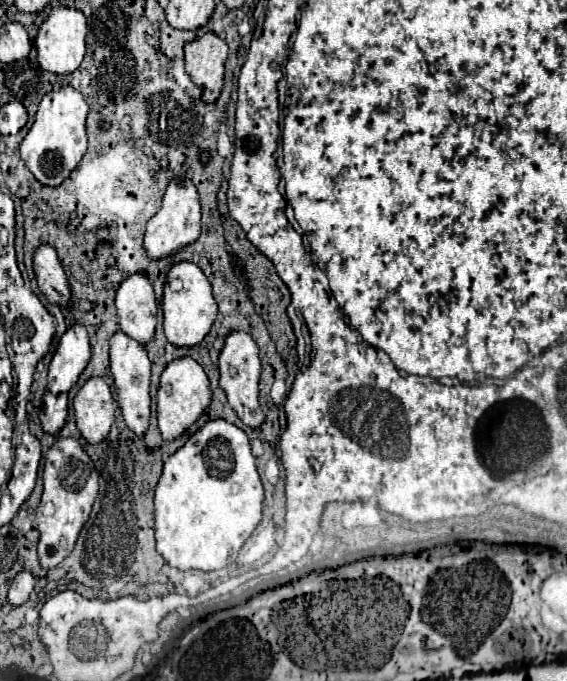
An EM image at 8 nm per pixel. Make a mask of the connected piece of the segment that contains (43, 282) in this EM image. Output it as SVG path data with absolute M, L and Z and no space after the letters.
M42 244L34 254L34 272L40 292L58 308L70 306L70 286L56 250L50 244Z

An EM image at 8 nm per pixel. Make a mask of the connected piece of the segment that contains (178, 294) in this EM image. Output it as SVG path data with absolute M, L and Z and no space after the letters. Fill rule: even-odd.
M178 262L168 272L168 282L164 288L164 334L170 344L178 348L192 348L204 340L204 336L210 332L210 326L216 320L216 302L212 296L212 286L202 274L202 270L192 262ZM180 280L182 288L172 290L170 282Z

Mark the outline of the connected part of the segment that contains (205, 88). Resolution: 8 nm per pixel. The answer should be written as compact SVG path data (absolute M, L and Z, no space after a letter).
M206 32L186 48L186 74L202 90L204 102L216 102L224 82L224 62L228 56L228 46L214 32Z

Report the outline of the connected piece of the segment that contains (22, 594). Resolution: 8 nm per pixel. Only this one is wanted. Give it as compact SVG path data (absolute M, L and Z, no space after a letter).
M20 572L20 574L14 578L14 582L12 582L10 590L8 590L8 600L6 600L6 602L8 602L10 606L22 606L22 604L26 604L32 588L34 588L34 578L32 578L32 574L30 574L30 572Z

